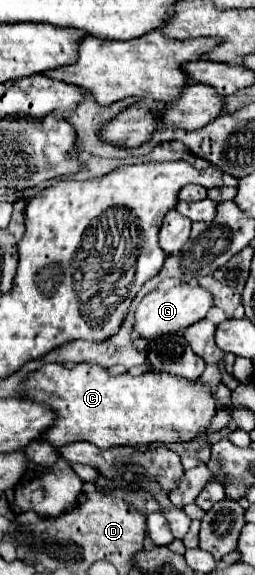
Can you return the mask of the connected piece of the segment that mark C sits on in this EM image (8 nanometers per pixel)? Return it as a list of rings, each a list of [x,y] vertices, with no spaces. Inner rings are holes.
[[[81,362],[73,368],[47,364],[25,380],[25,392],[27,398],[55,410],[57,422],[43,436],[55,448],[79,440],[97,448],[191,442],[205,436],[217,412],[211,386],[201,380],[189,382],[187,378],[155,370],[141,376],[131,376],[129,372],[113,376],[107,368],[91,362]]]

